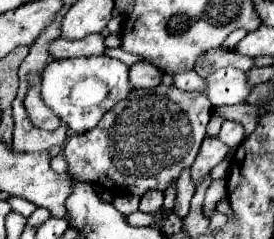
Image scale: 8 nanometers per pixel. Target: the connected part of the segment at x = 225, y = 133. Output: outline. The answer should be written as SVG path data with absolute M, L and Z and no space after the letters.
M226 120L226 122L222 124L222 130L220 130L218 138L220 138L226 146L236 148L236 146L244 140L244 128L242 128L242 124L238 124L238 122Z

